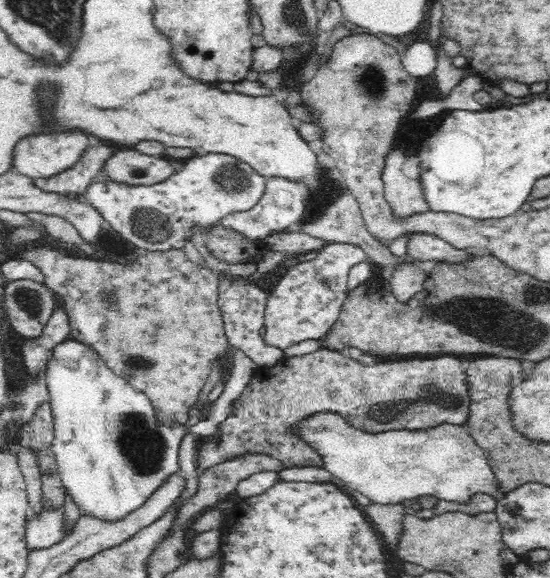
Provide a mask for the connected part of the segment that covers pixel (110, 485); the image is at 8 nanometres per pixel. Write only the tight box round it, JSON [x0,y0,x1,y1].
[46,338,259,522]

